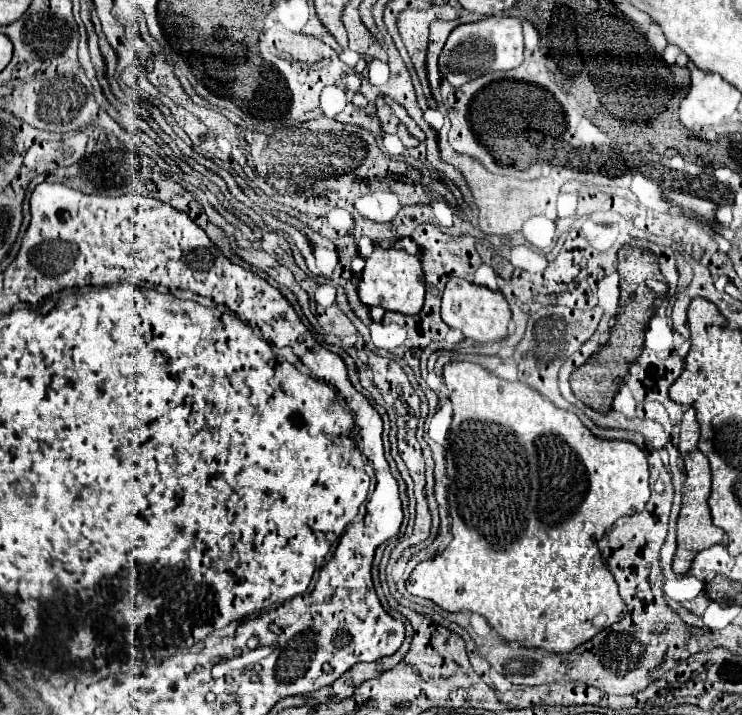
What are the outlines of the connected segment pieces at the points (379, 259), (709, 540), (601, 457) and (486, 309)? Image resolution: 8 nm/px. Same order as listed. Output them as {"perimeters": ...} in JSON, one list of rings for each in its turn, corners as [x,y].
{"perimeters":[[[[376,247],[358,275],[358,295],[366,307],[384,307],[386,311],[396,311],[402,315],[418,315],[424,305],[424,291],[426,285],[422,281],[420,261],[404,249]]],[[[688,407],[684,413],[682,431],[680,431],[680,453],[684,457],[686,481],[684,481],[684,491],[682,491],[682,509],[680,509],[680,517],[678,517],[678,549],[676,549],[676,555],[672,561],[672,569],[676,575],[686,575],[690,571],[690,565],[692,565],[692,559],[696,557],[696,553],[724,541],[722,529],[714,527],[712,517],[710,517],[710,507],[708,507],[710,465],[708,465],[706,455],[698,449],[698,439],[700,439],[700,425],[696,421],[696,411],[692,407]]],[[[448,363],[444,365],[444,381],[450,389],[450,401],[454,405],[454,419],[448,433],[448,449],[446,455],[456,457],[446,461],[446,471],[450,479],[448,487],[448,513],[450,513],[450,531],[452,541],[442,551],[442,555],[422,561],[416,565],[416,569],[410,573],[406,581],[408,593],[430,599],[444,611],[474,611],[480,613],[490,627],[502,635],[506,641],[518,641],[524,647],[542,647],[552,653],[570,653],[578,645],[590,641],[594,635],[598,635],[602,629],[614,625],[624,617],[626,605],[622,605],[622,599],[618,595],[618,585],[614,581],[614,575],[608,571],[608,567],[602,561],[598,541],[606,533],[606,529],[624,515],[634,515],[644,509],[644,505],[650,499],[650,487],[648,487],[648,461],[640,447],[628,441],[606,441],[594,437],[582,421],[572,413],[558,409],[554,403],[544,399],[538,391],[532,387],[520,383],[520,381],[504,381],[484,367],[476,363]]],[[[452,277],[442,295],[442,319],[448,327],[460,329],[468,339],[480,343],[492,343],[492,341],[502,341],[508,335],[512,313],[500,291],[490,291],[488,287],[480,287],[470,281]]]]}

